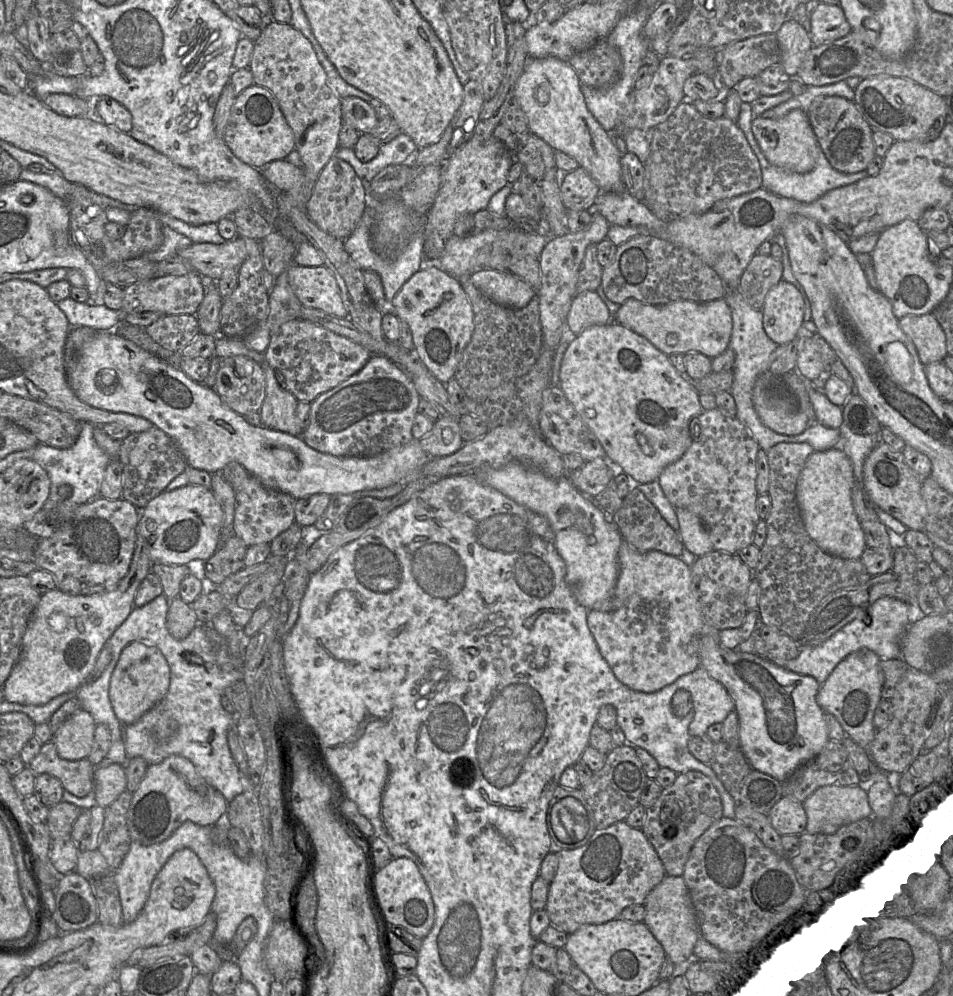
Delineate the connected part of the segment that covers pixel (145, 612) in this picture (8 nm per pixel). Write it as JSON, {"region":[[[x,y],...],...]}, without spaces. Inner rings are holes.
{"region":[[[160,594],[143,606],[134,606],[105,645],[111,651],[111,661],[106,669],[97,679],[83,683],[76,691],[81,708],[92,715],[97,725],[104,724],[111,732],[110,750],[97,767],[106,767],[112,763],[126,765],[127,761],[134,757],[142,757],[149,765],[153,765],[171,755],[180,755],[189,759],[207,783],[221,792],[230,803],[245,790],[256,790],[251,779],[242,775],[230,752],[227,735],[235,720],[225,711],[221,702],[224,690],[243,679],[243,670],[240,662],[230,656],[223,637],[215,629],[207,628],[203,623],[198,623],[186,638],[175,639],[166,626],[168,607],[169,601],[164,594]],[[133,641],[152,644],[162,652],[170,667],[170,687],[161,702],[134,724],[124,726],[112,707],[109,686],[120,653]],[[167,708],[172,711],[178,729],[168,742],[156,743],[151,738],[151,728],[158,715]]]}

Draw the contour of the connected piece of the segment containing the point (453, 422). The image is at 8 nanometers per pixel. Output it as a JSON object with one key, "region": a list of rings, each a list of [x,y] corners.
{"region":[[[439,416],[431,431],[419,439],[422,449],[433,458],[448,456],[458,451],[464,443],[458,419]]]}

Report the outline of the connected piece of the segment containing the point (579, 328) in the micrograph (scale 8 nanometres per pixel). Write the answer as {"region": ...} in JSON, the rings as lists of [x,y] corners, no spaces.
{"region":[[[583,291],[572,300],[567,316],[569,329],[576,335],[594,325],[605,325],[611,314],[596,291]]]}

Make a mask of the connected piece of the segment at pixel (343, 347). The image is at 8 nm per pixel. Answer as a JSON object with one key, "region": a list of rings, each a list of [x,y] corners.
{"region":[[[294,319],[272,332],[264,358],[274,369],[276,377],[277,372],[283,375],[285,389],[298,401],[311,403],[319,395],[333,389],[359,371],[371,355],[362,345],[344,336],[308,320]]]}

